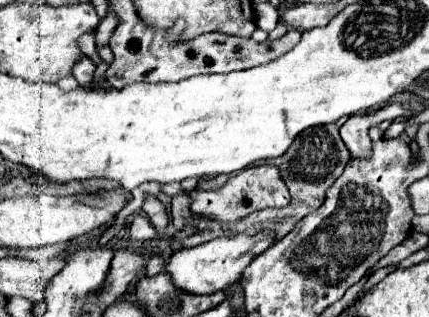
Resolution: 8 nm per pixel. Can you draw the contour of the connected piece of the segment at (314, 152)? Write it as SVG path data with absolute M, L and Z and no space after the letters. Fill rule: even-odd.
M336 121L336 123L330 123L330 125L320 125L320 127L314 127L314 129L306 129L294 139L294 145L290 145L290 149L282 157L276 157L276 159L268 161L270 165L280 169L282 179L284 179L284 183L290 191L290 197L292 197L290 205L286 205L282 209L258 211L258 213L252 213L250 217L238 221L236 225L222 225L220 221L214 221L214 219L192 217L192 213L188 209L188 203L190 203L188 195L174 197L172 199L172 223L174 223L174 227L178 231L184 225L192 225L196 229L194 235L180 241L182 247L196 247L196 245L208 243L216 237L230 237L230 235L238 235L238 233L256 235L258 231L272 231L278 241L282 237L286 237L296 227L296 223L300 219L304 219L306 215L310 215L312 211L316 211L324 203L324 195L326 195L328 187L334 185L334 181L342 175L342 171L346 167L346 161L350 161L350 151L346 149L346 145L342 143L342 139L338 135L340 125L342 125L342 121Z

